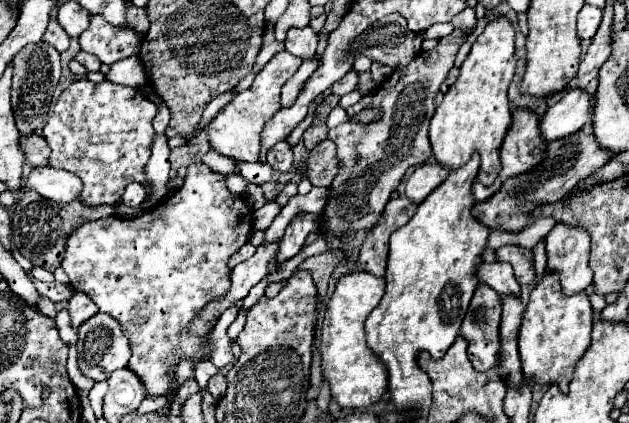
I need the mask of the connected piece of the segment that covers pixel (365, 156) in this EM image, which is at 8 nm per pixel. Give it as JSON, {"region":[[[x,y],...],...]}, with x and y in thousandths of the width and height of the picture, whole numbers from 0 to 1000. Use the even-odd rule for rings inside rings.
{"region":[[[723,66],[714,85],[698,90],[692,118],[669,123],[653,151],[628,165],[596,217],[583,222],[577,241],[568,241],[558,255],[552,255],[555,274],[564,274],[580,255],[606,255],[609,279],[603,288],[577,298],[561,284],[552,284],[548,293],[539,293],[536,303],[523,307],[523,331],[536,340],[542,374],[542,397],[526,435],[526,468],[514,501],[523,558],[555,558],[571,544],[590,544],[590,534],[599,530],[612,482],[618,478],[622,454],[634,440],[641,411],[650,397],[663,397],[685,374],[679,307],[682,284],[692,265],[688,236],[714,165],[720,161],[723,132],[746,80],[749,71],[739,76]],[[545,359],[558,359],[564,369],[561,392],[555,402],[548,397]]]}

